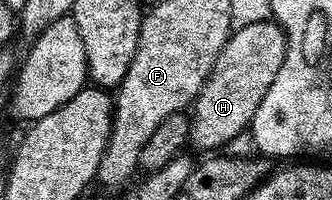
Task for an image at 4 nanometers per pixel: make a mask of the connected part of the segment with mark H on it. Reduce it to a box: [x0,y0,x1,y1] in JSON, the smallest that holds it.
[189,19,287,151]

